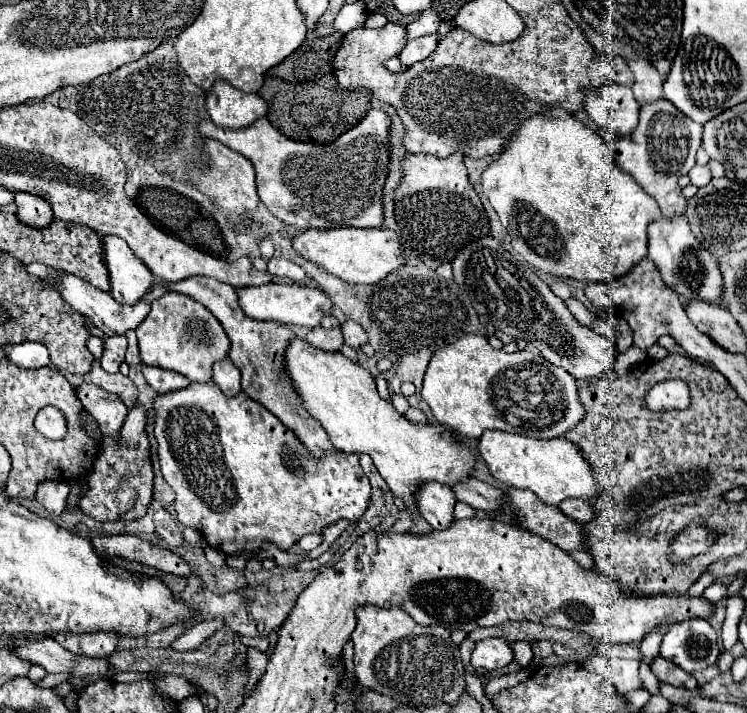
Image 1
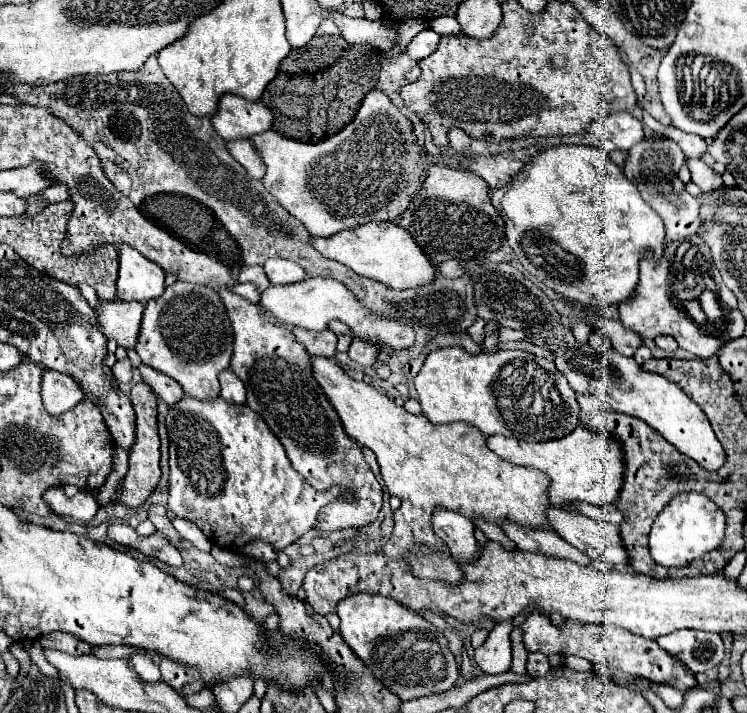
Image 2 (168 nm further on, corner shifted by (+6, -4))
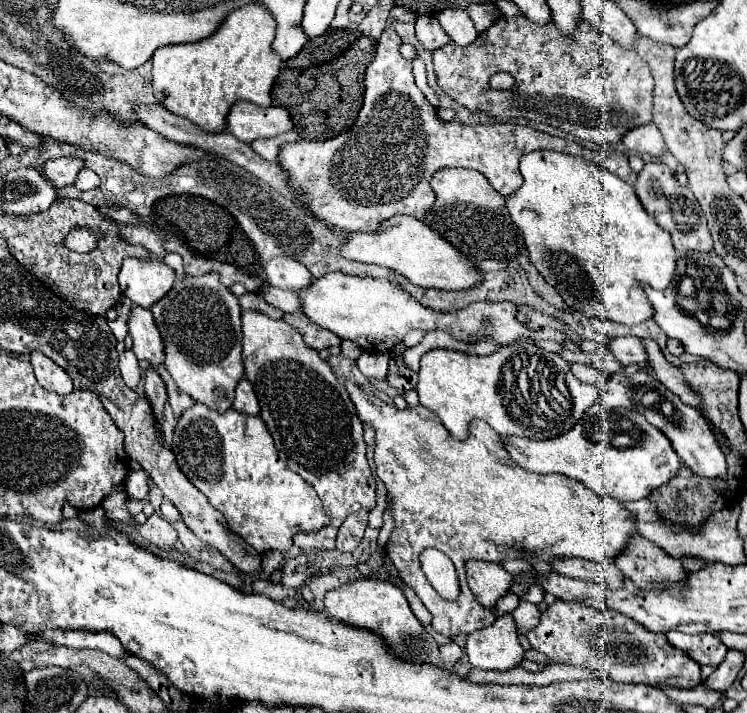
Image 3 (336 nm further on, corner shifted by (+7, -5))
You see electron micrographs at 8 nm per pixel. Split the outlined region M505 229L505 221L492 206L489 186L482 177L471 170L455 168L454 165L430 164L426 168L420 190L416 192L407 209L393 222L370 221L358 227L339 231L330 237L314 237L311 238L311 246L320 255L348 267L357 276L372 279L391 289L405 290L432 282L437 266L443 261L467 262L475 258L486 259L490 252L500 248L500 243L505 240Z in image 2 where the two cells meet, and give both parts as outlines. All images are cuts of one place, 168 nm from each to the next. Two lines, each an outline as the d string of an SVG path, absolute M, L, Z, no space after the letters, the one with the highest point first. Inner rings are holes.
M430 164L420 190L393 222L410 232L434 266L449 260L486 259L505 240L506 224L492 206L486 181L471 170L458 169L454 165Z
M370 221L330 237L314 237L311 238L311 246L327 259L348 267L355 275L385 284L391 289L405 290L424 286L432 282L437 272L437 266L420 249L410 232L390 221Z

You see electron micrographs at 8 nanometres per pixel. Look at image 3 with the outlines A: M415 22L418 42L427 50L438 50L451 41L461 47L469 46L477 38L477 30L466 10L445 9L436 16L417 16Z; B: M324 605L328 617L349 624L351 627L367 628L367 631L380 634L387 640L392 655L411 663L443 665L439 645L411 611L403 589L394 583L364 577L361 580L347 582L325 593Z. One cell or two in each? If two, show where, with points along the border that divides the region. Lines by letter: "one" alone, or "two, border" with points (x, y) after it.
A: two, border (436, 16), (435, 19), (452, 40)
B: one

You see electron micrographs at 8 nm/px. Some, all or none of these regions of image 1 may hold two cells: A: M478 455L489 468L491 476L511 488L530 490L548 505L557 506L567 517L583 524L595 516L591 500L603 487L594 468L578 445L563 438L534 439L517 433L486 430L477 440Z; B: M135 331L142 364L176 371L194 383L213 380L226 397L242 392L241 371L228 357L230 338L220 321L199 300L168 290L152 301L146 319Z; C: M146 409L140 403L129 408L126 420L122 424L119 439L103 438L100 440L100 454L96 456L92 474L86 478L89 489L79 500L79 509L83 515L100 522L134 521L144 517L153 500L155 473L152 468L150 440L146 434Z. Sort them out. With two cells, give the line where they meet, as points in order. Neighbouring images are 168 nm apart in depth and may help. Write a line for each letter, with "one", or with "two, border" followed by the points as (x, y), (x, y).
A: two, border (590, 500), (568, 497), (556, 505)
B: two, border (227, 356), (218, 360), (212, 366), (212, 379)
C: one

